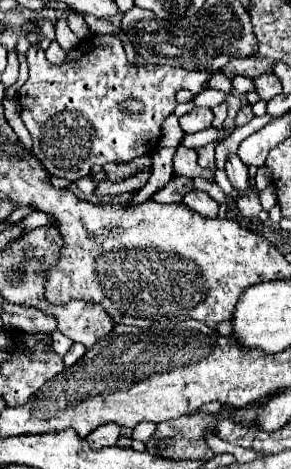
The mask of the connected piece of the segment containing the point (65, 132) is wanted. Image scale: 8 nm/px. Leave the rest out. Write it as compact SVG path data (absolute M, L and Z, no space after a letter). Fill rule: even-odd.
M91 34L79 42L77 48L69 50L65 60L55 66L45 58L39 44L33 44L27 52L29 78L19 88L17 98L21 102L21 120L33 138L33 154L43 164L51 176L77 180L91 172L95 164L107 162L131 162L139 156L153 154L161 138L161 126L165 118L173 112L177 100L175 94L181 88L203 90L209 72L205 70L185 70L179 66L155 66L143 64L135 66L127 62L123 42L115 34ZM137 100L143 104L141 112L125 112L123 102Z

